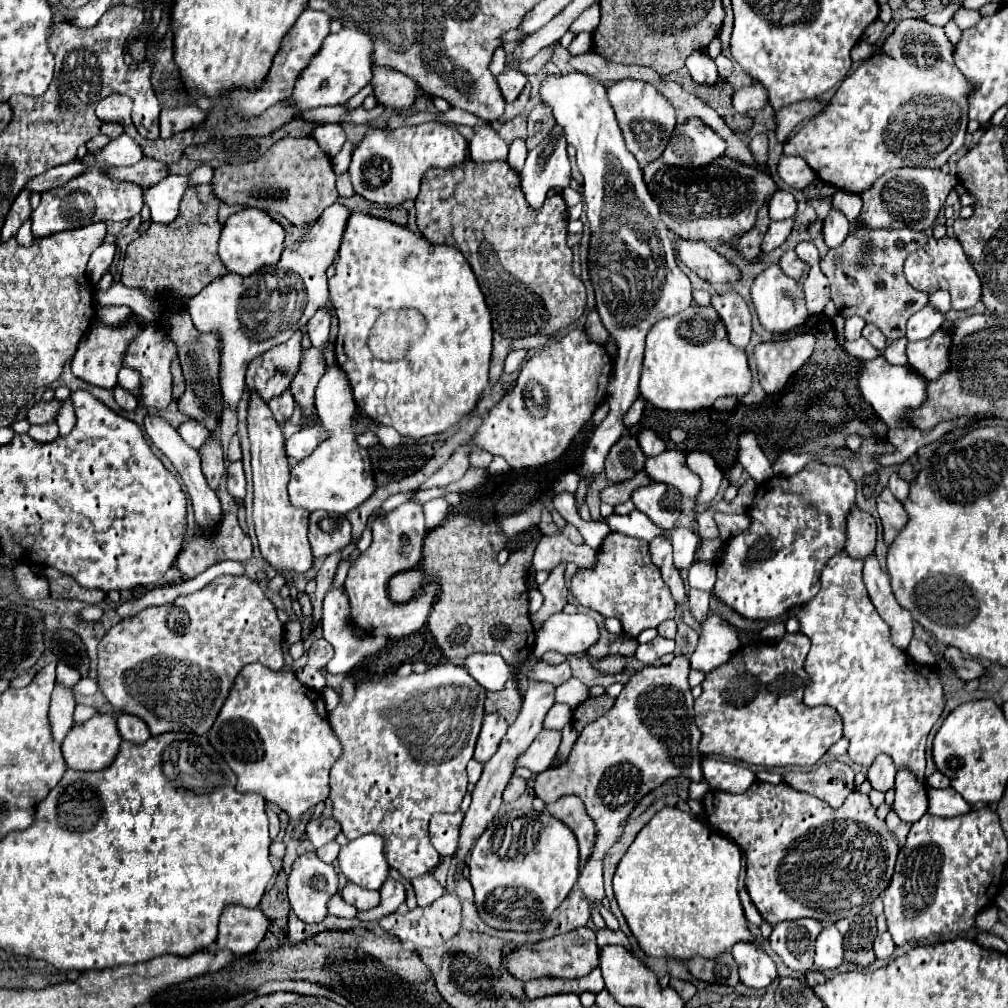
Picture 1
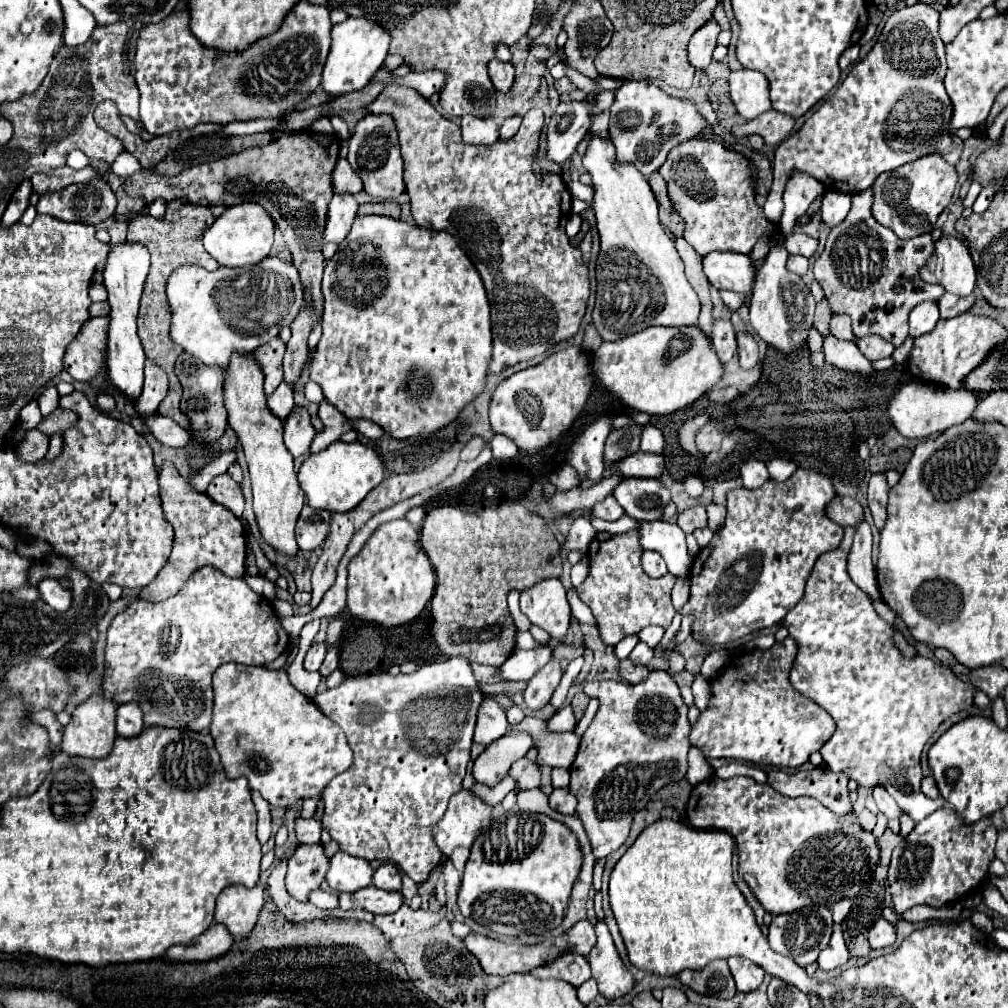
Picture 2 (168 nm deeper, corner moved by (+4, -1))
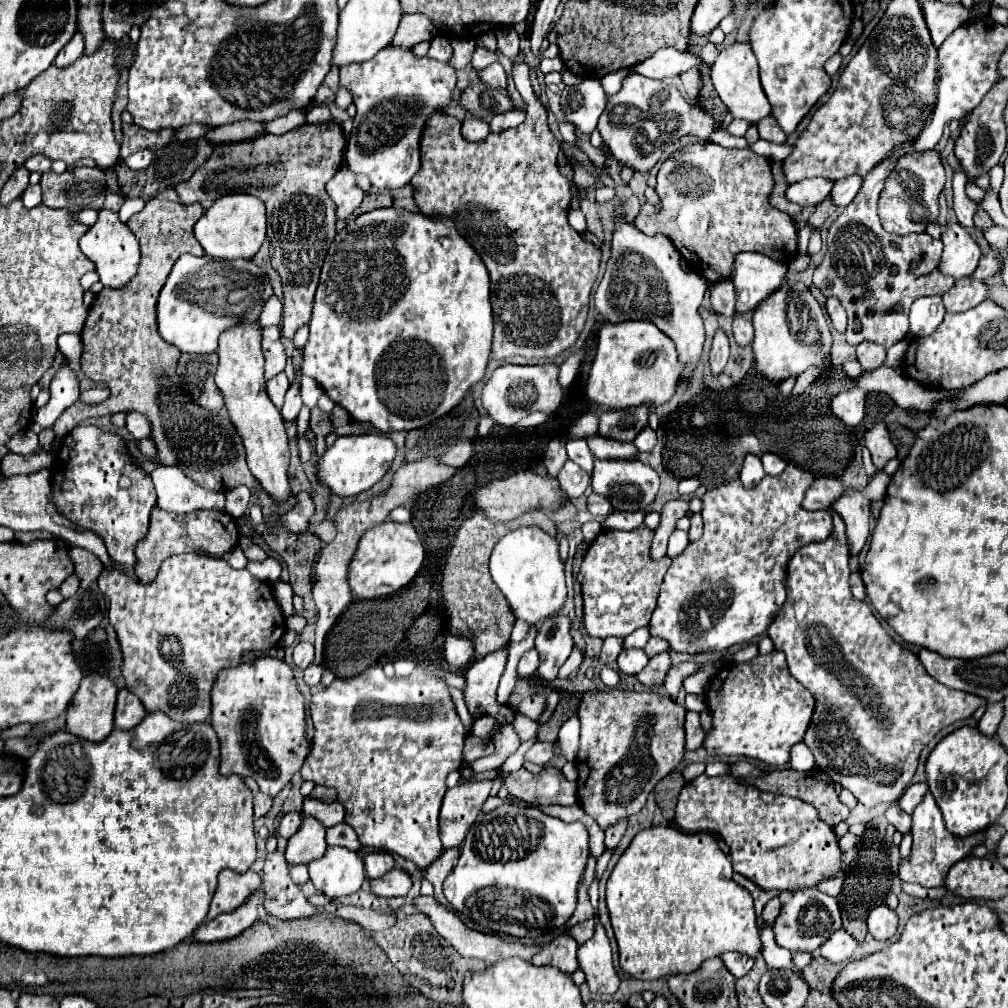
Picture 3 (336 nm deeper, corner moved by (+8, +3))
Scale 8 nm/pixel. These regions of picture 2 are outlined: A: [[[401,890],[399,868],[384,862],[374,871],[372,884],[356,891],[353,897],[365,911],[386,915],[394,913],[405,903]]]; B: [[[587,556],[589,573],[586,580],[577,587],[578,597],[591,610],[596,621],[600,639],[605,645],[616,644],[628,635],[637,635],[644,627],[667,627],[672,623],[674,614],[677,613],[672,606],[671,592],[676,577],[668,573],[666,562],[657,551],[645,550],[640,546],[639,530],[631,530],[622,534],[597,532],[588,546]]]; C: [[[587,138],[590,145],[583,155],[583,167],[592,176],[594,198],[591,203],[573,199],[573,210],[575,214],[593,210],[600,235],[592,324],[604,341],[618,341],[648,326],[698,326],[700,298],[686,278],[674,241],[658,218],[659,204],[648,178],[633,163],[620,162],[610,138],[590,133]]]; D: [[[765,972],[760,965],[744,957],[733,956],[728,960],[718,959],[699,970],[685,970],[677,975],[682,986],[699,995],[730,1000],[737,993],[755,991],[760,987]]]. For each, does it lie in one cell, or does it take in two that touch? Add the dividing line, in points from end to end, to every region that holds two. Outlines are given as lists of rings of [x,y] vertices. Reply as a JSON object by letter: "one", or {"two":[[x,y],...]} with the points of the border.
{"A":{"two":[[372,884],[386,890],[400,891]]},"B":{"two":[[644,549],[640,555],[642,569],[652,577],[667,573]]},"C":"one","D":{"two":[[727,960],[730,974],[738,992]]}}

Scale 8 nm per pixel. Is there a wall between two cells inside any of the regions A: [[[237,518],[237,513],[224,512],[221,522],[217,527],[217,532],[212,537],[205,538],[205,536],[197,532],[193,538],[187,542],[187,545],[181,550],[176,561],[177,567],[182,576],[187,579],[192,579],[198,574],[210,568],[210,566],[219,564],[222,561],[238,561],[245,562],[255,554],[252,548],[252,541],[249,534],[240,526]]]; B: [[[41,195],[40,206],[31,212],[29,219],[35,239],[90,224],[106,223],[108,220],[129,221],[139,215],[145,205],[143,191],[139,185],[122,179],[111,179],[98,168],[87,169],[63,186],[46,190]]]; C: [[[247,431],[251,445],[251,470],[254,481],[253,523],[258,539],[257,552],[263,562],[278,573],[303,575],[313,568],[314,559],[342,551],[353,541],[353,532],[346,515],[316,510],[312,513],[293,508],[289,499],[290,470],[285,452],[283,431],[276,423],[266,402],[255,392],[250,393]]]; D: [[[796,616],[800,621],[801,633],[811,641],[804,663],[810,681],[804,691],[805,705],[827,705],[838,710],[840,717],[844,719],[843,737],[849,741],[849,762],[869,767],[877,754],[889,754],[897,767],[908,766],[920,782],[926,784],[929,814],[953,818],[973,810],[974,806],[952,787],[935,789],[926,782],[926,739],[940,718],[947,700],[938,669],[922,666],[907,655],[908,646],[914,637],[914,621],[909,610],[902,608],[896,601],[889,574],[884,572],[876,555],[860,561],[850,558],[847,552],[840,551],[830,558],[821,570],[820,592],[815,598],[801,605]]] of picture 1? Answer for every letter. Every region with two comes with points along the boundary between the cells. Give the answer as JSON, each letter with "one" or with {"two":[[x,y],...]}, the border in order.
{"A":"one","B":"one","C":{"two":[[311,513],[308,518],[307,537],[311,554],[314,558]]},"D":{"two":[[863,561],[862,579],[869,599],[876,612],[889,627],[890,641],[906,653]]}}

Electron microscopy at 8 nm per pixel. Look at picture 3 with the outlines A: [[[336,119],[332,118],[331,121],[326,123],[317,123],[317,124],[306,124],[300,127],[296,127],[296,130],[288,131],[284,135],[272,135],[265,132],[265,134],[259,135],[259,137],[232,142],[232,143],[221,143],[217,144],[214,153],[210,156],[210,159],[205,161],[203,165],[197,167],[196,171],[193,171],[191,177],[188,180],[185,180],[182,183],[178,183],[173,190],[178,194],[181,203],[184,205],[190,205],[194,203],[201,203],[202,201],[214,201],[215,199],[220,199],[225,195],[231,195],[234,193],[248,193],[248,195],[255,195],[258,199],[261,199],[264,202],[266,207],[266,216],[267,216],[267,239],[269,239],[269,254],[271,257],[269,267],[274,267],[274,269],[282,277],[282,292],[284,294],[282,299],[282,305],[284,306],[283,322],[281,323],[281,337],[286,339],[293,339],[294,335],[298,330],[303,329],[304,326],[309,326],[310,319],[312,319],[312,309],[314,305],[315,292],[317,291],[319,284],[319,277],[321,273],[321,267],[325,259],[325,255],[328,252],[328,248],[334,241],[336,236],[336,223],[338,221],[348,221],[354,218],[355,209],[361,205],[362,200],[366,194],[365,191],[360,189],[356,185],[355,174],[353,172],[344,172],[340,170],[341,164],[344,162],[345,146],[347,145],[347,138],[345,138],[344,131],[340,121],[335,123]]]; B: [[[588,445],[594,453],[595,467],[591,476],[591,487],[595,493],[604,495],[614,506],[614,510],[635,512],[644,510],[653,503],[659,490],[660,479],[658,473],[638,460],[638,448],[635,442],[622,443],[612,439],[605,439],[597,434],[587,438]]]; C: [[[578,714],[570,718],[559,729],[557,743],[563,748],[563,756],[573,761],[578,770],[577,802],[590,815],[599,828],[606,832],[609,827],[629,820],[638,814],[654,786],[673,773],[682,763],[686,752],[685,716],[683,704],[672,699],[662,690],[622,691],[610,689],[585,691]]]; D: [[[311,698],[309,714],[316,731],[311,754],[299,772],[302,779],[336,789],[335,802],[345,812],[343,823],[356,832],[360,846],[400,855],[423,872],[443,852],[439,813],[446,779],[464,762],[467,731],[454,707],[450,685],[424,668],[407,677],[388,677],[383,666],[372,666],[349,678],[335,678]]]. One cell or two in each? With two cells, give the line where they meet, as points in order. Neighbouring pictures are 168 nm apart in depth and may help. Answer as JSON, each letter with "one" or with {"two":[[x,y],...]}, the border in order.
{"A":{"two":[[339,170],[324,186],[329,198],[335,205],[335,217],[337,219]]},"B":{"two":[[597,458],[617,459],[637,460]]},"C":{"two":[[577,714],[580,723],[580,735],[578,749],[573,761]]},"D":"one"}

